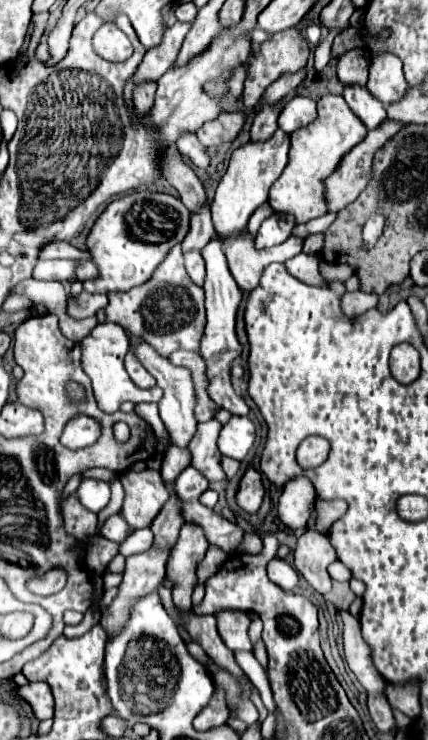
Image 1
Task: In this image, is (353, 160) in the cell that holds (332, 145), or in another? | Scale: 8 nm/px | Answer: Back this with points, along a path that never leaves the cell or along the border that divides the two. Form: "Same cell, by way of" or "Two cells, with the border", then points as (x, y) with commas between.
Two cells, with the border (327, 213), (323, 188), (324, 179), (327, 179), (334, 173), (343, 154), (353, 149), (354, 145), (358, 145), (366, 137), (369, 130)

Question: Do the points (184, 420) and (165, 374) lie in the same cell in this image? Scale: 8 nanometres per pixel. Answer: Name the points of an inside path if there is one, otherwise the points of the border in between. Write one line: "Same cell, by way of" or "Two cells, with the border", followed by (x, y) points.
Same cell, by way of (175, 415), (169, 385)

